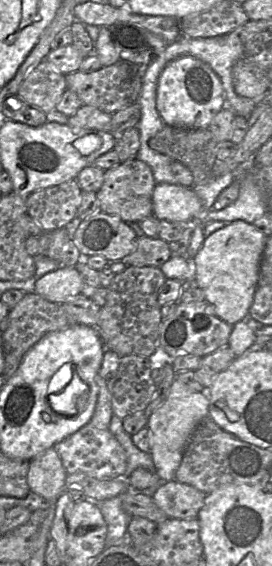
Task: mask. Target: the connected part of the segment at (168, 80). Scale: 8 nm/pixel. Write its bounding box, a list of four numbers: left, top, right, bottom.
[156,55,225,128]

